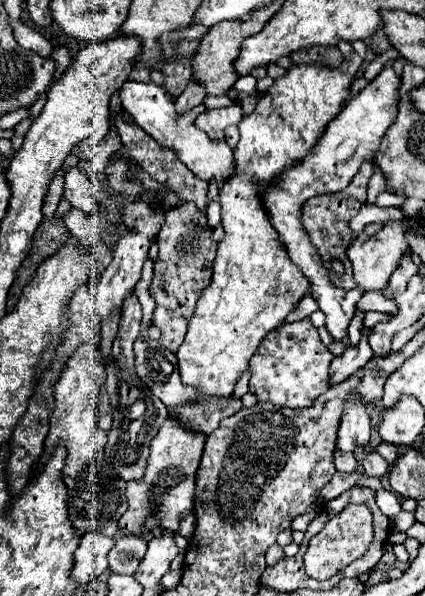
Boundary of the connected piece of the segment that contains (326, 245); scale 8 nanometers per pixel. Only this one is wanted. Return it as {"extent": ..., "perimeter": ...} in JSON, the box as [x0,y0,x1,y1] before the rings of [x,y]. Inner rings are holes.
{"extent":[302,163,374,289],"perimeter":[[[364,163],[360,173],[354,177],[354,181],[346,189],[342,189],[340,193],[324,195],[324,197],[312,197],[312,201],[308,201],[308,205],[304,205],[304,217],[302,217],[304,229],[312,237],[312,243],[318,247],[318,253],[320,253],[320,257],[324,261],[324,267],[330,269],[332,283],[340,285],[344,289],[354,289],[356,287],[356,283],[352,281],[352,265],[348,265],[348,257],[344,257],[344,249],[350,245],[350,241],[354,237],[354,233],[348,227],[348,221],[366,203],[366,187],[368,187],[368,179],[372,177],[372,173],[374,173],[372,163]],[[334,259],[338,259],[344,265],[344,269],[346,269],[346,273],[342,277],[332,271],[332,261]]]}

